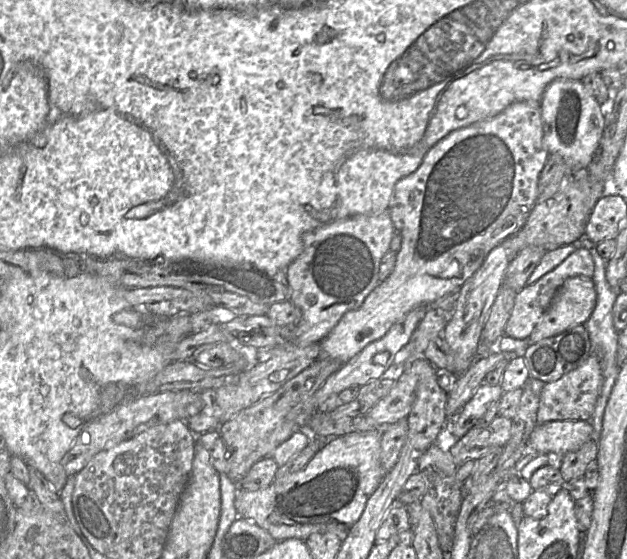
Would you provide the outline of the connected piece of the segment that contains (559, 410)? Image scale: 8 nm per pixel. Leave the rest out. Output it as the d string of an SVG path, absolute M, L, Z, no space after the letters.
M590 354L581 366L565 374L557 381L548 382L544 385L537 412L538 424L549 421L590 421L602 383L601 364L595 354Z

